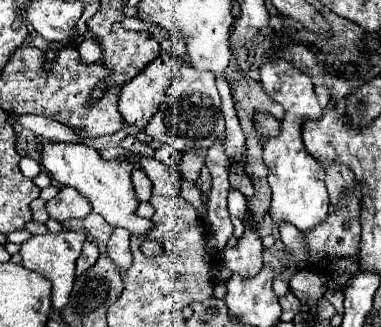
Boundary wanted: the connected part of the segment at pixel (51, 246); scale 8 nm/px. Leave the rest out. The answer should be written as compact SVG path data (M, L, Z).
M59 231L59 233L45 233L45 235L35 235L29 241L21 245L21 257L23 257L23 267L47 277L53 283L53 295L51 303L53 309L63 309L69 303L69 293L73 289L75 281L75 261L81 255L81 247L85 243L83 233L75 231Z

